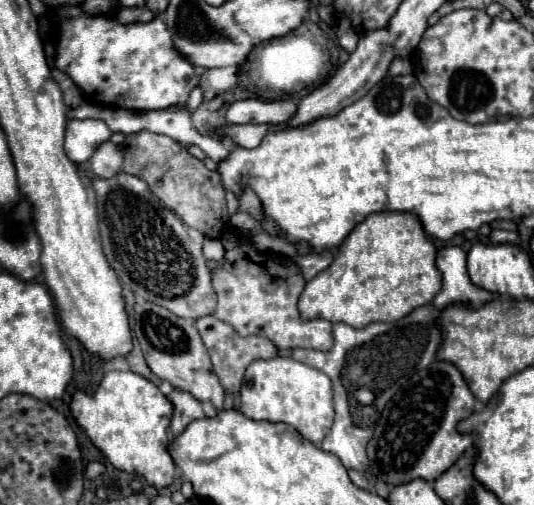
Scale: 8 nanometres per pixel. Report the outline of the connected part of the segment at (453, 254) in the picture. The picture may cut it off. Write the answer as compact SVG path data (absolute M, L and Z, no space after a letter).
M449 246L439 250L437 254L437 270L441 272L443 286L433 298L433 306L437 310L445 310L451 304L461 304L469 302L469 308L477 310L483 304L491 302L491 294L487 290L477 288L467 274L465 260L461 258L461 248L459 246Z

